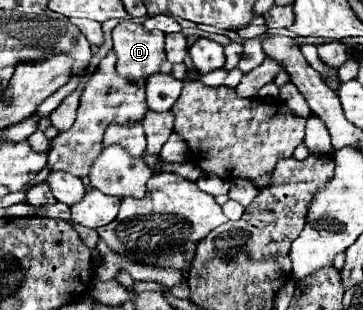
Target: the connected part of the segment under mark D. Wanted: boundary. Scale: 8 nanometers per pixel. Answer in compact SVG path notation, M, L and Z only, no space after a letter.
M126 21L114 27L112 41L118 57L116 71L130 81L148 79L166 61L164 35L160 31L144 31L142 25Z

